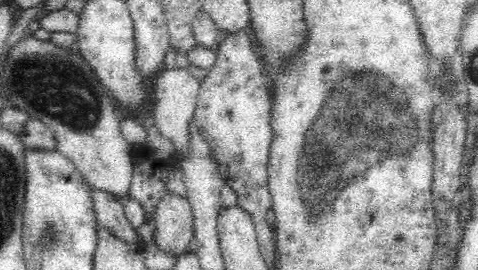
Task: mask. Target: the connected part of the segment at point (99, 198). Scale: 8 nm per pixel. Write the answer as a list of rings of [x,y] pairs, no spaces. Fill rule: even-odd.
[[[94,190],[92,193],[98,228],[106,228],[127,244],[138,243],[136,228],[128,222],[123,205],[114,200],[114,196],[109,193]]]

